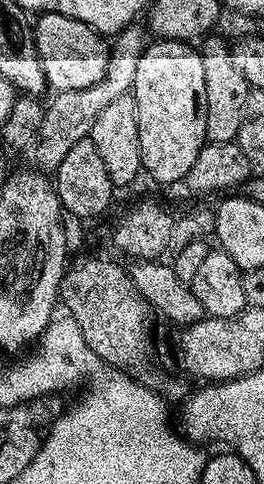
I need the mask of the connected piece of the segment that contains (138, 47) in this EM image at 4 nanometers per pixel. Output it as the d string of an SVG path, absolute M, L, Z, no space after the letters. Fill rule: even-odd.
M134 24L121 31L112 39L109 51L109 63L105 69L103 80L93 84L91 88L82 90L63 90L54 93L53 103L45 106L43 128L39 128L36 146L32 147L32 165L42 172L56 172L59 164L63 164L63 156L75 148L75 144L86 141L95 128L95 120L119 96L130 93L135 80L135 67L139 65L139 56L145 52L147 30L144 25Z

